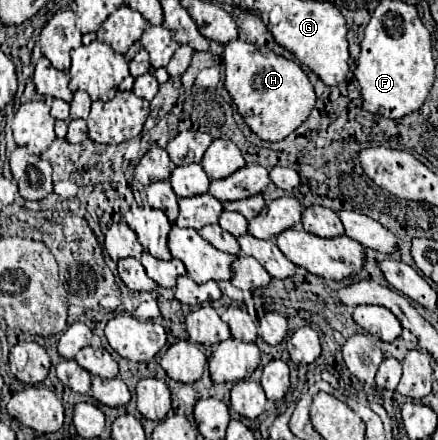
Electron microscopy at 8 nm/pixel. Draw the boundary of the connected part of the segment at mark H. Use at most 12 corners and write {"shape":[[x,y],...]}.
{"shape":[[232,39],[224,87],[264,141],[296,131],[316,103],[302,67]]}

